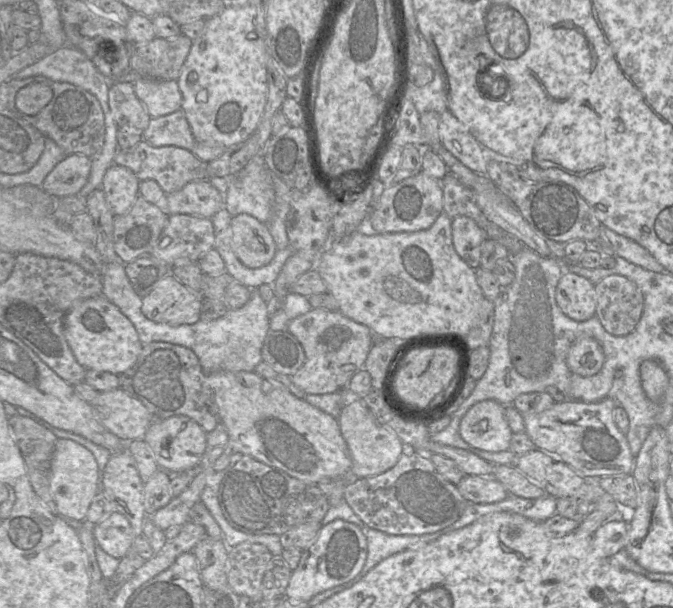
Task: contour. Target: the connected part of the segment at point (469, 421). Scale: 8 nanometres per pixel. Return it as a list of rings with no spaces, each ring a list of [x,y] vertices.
[[[495,400],[476,403],[460,422],[460,436],[468,444],[484,451],[508,450],[513,432],[504,409],[505,406]]]

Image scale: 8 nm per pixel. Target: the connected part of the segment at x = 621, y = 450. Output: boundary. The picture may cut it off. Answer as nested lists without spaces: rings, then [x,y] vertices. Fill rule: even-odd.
[[[607,396],[597,402],[568,399],[555,402],[540,412],[524,412],[525,433],[536,448],[557,457],[587,480],[603,476],[632,474],[635,457],[626,436],[613,419],[616,400]]]

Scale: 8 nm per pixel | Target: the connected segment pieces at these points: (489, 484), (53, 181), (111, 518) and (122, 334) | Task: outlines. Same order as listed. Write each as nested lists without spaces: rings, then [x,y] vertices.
[[[465,475],[456,486],[467,501],[477,504],[500,502],[509,496],[493,476]]]
[[[70,154],[46,176],[42,189],[54,197],[78,195],[91,172],[91,158]]]
[[[117,511],[93,525],[92,533],[97,545],[119,560],[131,551],[135,538],[129,521]]]
[[[102,295],[75,303],[65,316],[64,333],[81,366],[116,375],[130,369],[144,347],[131,321]]]

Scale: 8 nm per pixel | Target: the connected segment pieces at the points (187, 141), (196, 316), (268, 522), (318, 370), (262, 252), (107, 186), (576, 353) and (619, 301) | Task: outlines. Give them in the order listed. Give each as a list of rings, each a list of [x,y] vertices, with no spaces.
[[[181,109],[165,116],[151,118],[148,127],[142,133],[142,137],[153,147],[175,146],[184,148],[206,163],[217,159],[226,150],[223,146],[207,146],[198,142],[194,138]]]
[[[168,273],[142,298],[144,315],[156,323],[194,324],[200,320],[203,297]]]
[[[243,455],[234,466],[229,466],[225,470],[227,473],[218,490],[221,511],[232,527],[247,534],[282,535],[293,527],[308,521],[310,513],[318,506],[321,499],[326,497],[317,484],[307,484],[249,455]]]
[[[312,308],[291,320],[287,331],[299,340],[305,352],[305,362],[291,380],[304,392],[315,395],[347,389],[355,373],[364,368],[371,347],[377,340],[369,327],[345,317],[339,311],[321,308]]]
[[[239,214],[231,219],[232,249],[236,257],[249,268],[267,265],[277,251],[267,224],[249,214]]]
[[[113,164],[103,177],[101,189],[114,215],[126,214],[139,197],[139,179],[127,167]]]
[[[581,336],[569,347],[566,361],[573,374],[593,376],[603,366],[604,352],[595,338]]]
[[[612,274],[596,283],[595,289],[595,315],[605,330],[615,336],[631,333],[644,309],[644,296],[637,284],[625,276]]]

